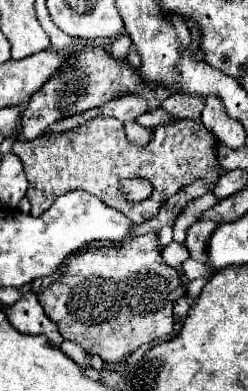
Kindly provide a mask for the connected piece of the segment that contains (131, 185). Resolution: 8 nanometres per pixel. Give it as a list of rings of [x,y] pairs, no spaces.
[[[130,178],[130,180],[122,182],[120,190],[128,202],[144,202],[152,194],[150,182],[146,182],[142,178]]]

